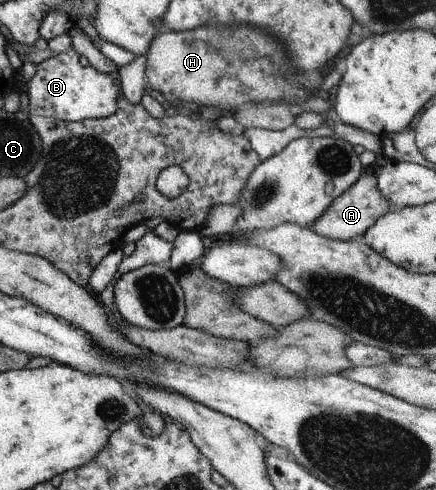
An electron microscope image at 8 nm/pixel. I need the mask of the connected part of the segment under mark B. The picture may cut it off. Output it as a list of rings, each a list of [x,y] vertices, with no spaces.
[[[74,48],[68,52],[53,54],[48,60],[37,64],[36,74],[24,88],[29,98],[30,114],[61,121],[82,121],[108,118],[116,112],[120,95],[119,83],[108,74],[100,74],[92,66],[82,66],[80,55]]]

